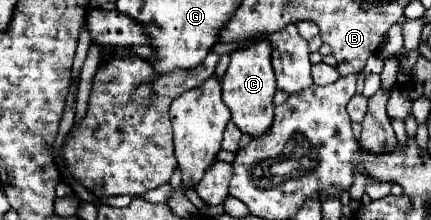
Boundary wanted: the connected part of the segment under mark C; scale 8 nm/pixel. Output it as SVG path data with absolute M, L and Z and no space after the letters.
M267 38L251 40L249 46L231 52L229 68L223 76L223 102L231 110L231 120L253 136L261 136L273 122L273 96L275 96L275 72L271 66L271 42Z

